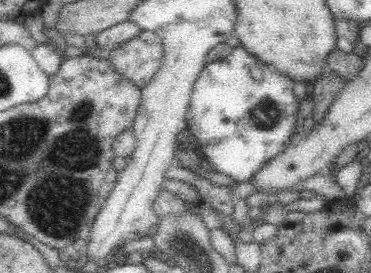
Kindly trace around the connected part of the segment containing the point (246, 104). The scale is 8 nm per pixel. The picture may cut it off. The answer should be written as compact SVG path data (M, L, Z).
M243 46L234 47L225 59L209 63L202 69L193 86L186 111L186 125L196 139L199 152L203 152L203 158L215 168L215 172L229 176L236 183L249 182L255 172L281 153L283 146L295 133L297 109L300 106L293 94L293 86L293 80L287 74L277 72L269 64L259 61Z

